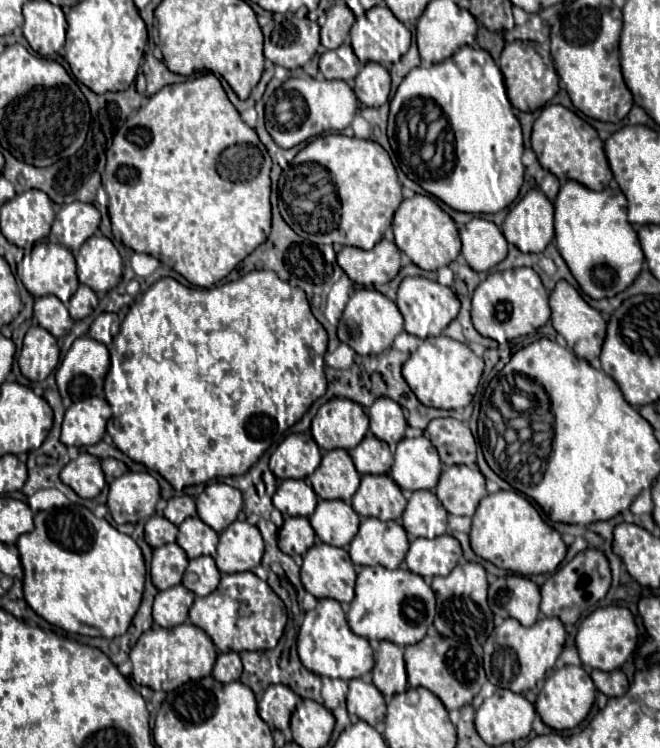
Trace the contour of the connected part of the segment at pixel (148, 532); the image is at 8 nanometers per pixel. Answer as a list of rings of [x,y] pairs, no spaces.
[[[156,513],[152,515],[148,521],[146,521],[146,527],[144,527],[144,539],[146,543],[156,549],[156,547],[162,547],[166,543],[174,543],[176,541],[176,535],[178,535],[178,527],[172,525],[164,515]]]

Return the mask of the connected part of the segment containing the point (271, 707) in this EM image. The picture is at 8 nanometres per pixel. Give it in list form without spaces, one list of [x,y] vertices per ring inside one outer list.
[[[270,685],[258,703],[260,717],[269,727],[280,731],[288,729],[294,707],[296,707],[296,693],[286,685]]]

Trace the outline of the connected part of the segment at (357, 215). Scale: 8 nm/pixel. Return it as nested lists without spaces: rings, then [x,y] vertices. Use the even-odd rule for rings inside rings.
[[[330,133],[310,141],[304,149],[298,151],[292,163],[294,161],[296,165],[320,163],[330,171],[336,185],[341,203],[341,218],[338,226],[330,233],[332,241],[322,244],[358,247],[366,251],[372,249],[390,227],[392,215],[402,203],[402,185],[384,147],[376,141]]]

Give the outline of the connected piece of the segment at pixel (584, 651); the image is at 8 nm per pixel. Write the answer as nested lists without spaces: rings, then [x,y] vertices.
[[[600,607],[592,611],[580,625],[576,635],[576,647],[580,653],[580,661],[584,667],[600,669],[600,671],[614,671],[620,669],[628,657],[634,653],[638,645],[638,629],[634,623],[632,613],[626,607]]]

